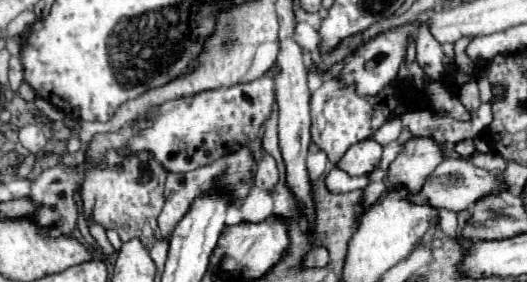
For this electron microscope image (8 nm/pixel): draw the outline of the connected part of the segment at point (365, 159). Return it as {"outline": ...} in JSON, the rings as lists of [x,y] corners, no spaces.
{"outline":[[[372,137],[364,139],[364,141],[352,145],[344,153],[344,157],[336,163],[336,167],[342,169],[344,173],[348,173],[350,177],[360,177],[364,173],[370,173],[380,163],[382,149],[384,147],[378,141],[374,141]]]}

